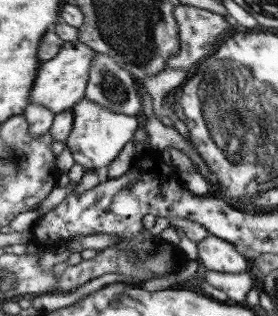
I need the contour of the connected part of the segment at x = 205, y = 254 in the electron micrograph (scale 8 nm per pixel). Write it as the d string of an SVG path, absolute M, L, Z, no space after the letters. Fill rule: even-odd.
M209 235L195 243L197 259L204 270L222 273L242 273L248 271L248 257L222 238Z

